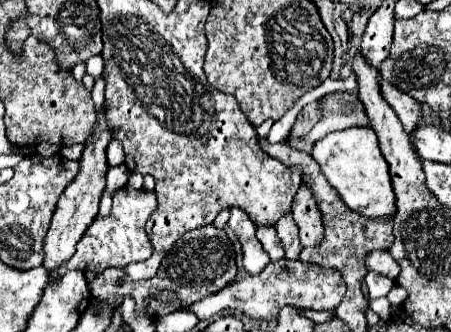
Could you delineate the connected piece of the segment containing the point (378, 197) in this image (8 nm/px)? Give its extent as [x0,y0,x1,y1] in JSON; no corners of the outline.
[311,126,395,218]

